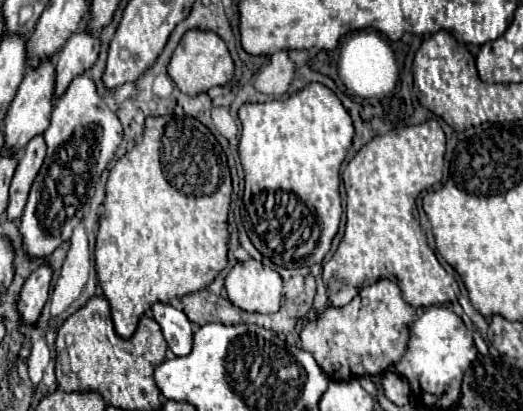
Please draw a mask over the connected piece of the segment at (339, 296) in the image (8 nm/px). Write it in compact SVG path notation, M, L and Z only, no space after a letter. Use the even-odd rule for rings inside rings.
M430 119L420 125L404 127L400 131L390 131L386 135L376 135L370 143L366 143L354 159L346 165L342 179L346 189L346 233L334 253L334 257L324 265L324 283L328 291L328 299L332 307L348 305L360 289L376 283L378 279L396 279L402 289L404 299L420 309L430 305L452 303L460 295L456 279L450 277L444 267L438 263L434 251L428 247L426 235L416 219L416 197L420 191L432 187L443 177L442 165L446 151L446 137L442 127Z

